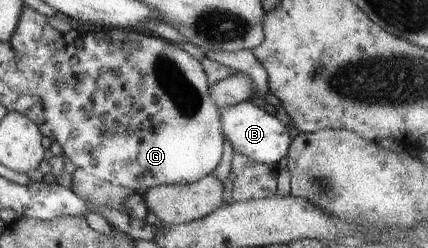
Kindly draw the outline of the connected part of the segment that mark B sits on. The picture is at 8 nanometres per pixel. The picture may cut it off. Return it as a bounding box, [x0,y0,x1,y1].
[218,100,292,164]

